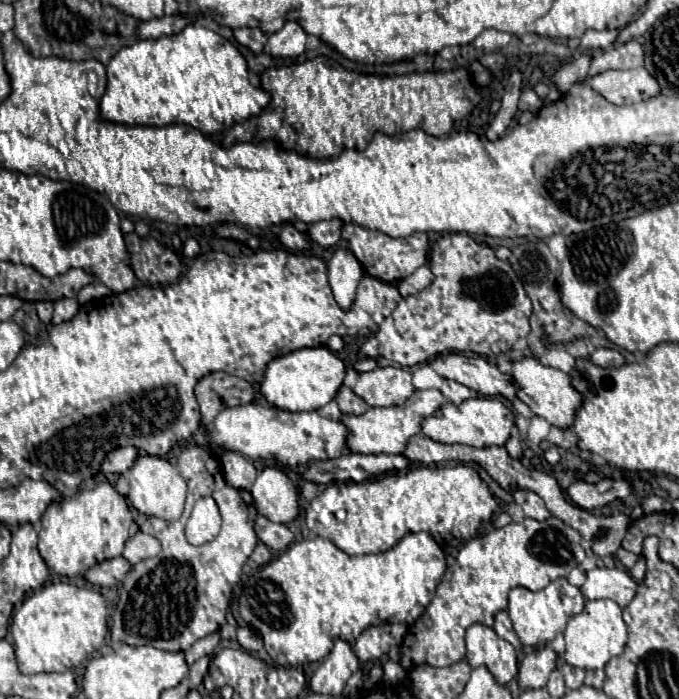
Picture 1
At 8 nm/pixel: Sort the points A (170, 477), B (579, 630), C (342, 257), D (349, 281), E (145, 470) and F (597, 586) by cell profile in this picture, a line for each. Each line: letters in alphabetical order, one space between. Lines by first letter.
A E
B
C D
F

